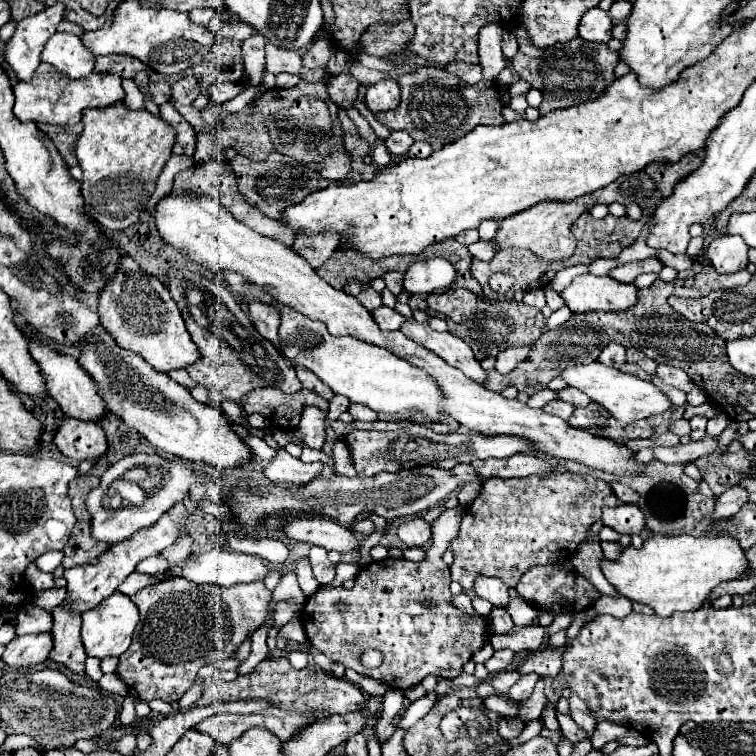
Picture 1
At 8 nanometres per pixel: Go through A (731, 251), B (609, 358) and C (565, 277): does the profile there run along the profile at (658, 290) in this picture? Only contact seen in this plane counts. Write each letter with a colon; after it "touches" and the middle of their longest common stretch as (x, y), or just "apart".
A: touches (724, 273)
B: touches (613, 339)
C: apart

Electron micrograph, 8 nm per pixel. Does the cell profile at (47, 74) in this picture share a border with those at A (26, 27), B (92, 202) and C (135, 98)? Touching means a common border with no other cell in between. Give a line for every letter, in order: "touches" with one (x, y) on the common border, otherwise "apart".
A: touches (32, 76)
B: touches (98, 107)
C: touches (123, 89)

